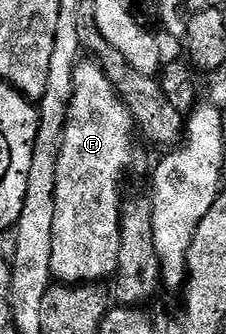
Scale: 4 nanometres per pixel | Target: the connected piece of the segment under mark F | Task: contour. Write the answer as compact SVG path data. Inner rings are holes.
M94 59L80 60L73 71L73 89L71 91L71 102L67 108L67 122L63 128L63 141L60 143L59 154L57 155L57 183L55 184L55 210L53 211L53 259L51 260L51 276L56 282L65 285L85 285L88 283L103 283L103 280L114 278L119 271L119 256L121 255L121 219L119 218L119 210L121 208L121 196L119 197L119 184L123 181L123 176L127 173L127 168L135 161L135 137L137 141L137 130L135 128L135 120L131 117L131 113L128 111L125 103L115 93L115 88L109 83L109 79L105 75L105 71L99 66Z

